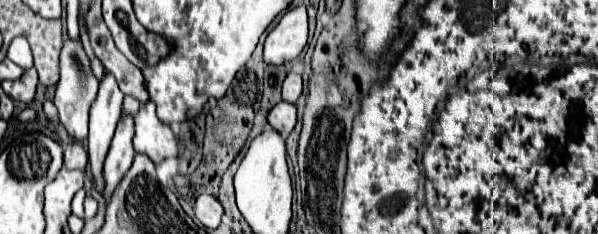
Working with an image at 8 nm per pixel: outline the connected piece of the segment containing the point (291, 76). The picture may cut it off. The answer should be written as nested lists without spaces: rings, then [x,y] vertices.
[[[290,71],[284,79],[284,87],[282,87],[282,99],[284,101],[290,101],[290,103],[296,103],[296,99],[300,97],[302,93],[302,77],[300,73],[294,73]]]

